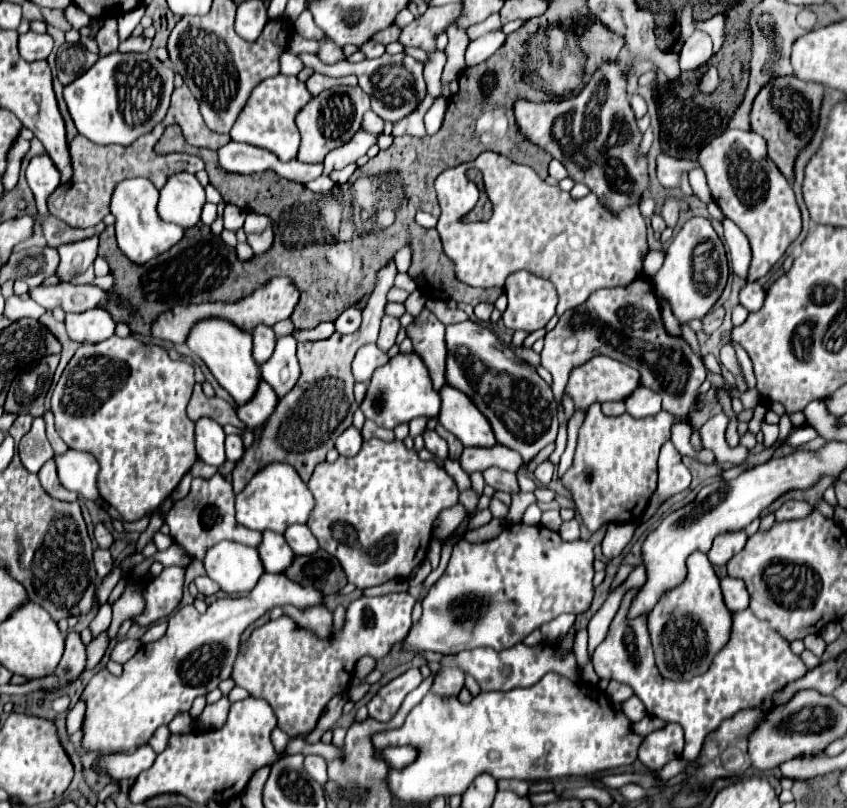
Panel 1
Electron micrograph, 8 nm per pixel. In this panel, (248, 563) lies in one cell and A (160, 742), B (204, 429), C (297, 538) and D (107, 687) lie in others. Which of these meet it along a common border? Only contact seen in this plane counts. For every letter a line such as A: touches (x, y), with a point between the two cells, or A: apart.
A: apart
B: apart
C: apart
D: touches (248, 590)

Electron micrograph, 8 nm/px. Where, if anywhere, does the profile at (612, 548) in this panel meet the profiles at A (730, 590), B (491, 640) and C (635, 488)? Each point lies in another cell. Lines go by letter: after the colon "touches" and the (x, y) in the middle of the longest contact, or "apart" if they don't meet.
A: apart
B: touches (604, 534)
C: touches (622, 521)

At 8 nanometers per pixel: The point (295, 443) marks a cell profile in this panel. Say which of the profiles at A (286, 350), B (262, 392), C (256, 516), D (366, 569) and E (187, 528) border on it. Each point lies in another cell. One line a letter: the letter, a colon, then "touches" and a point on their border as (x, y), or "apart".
A: touches (299, 372)
B: touches (269, 415)
C: touches (269, 463)
D: touches (314, 468)
E: touches (232, 485)

